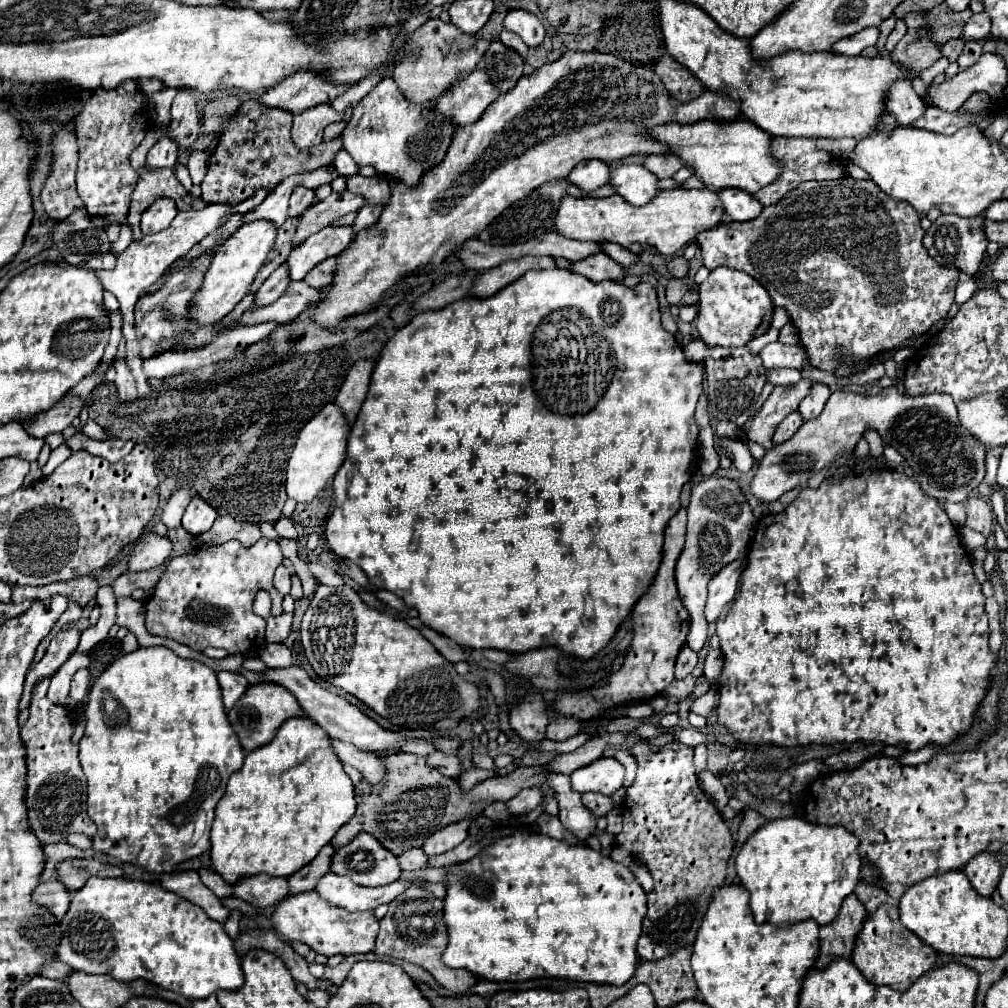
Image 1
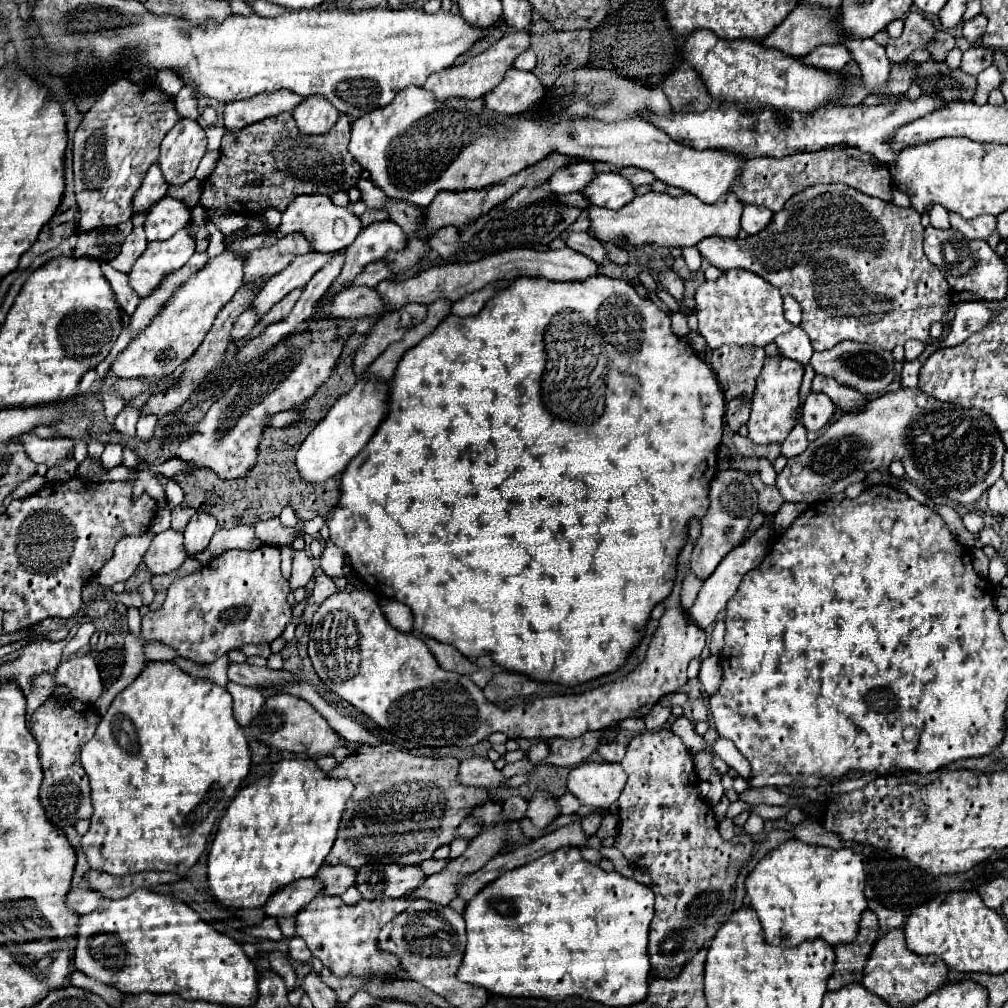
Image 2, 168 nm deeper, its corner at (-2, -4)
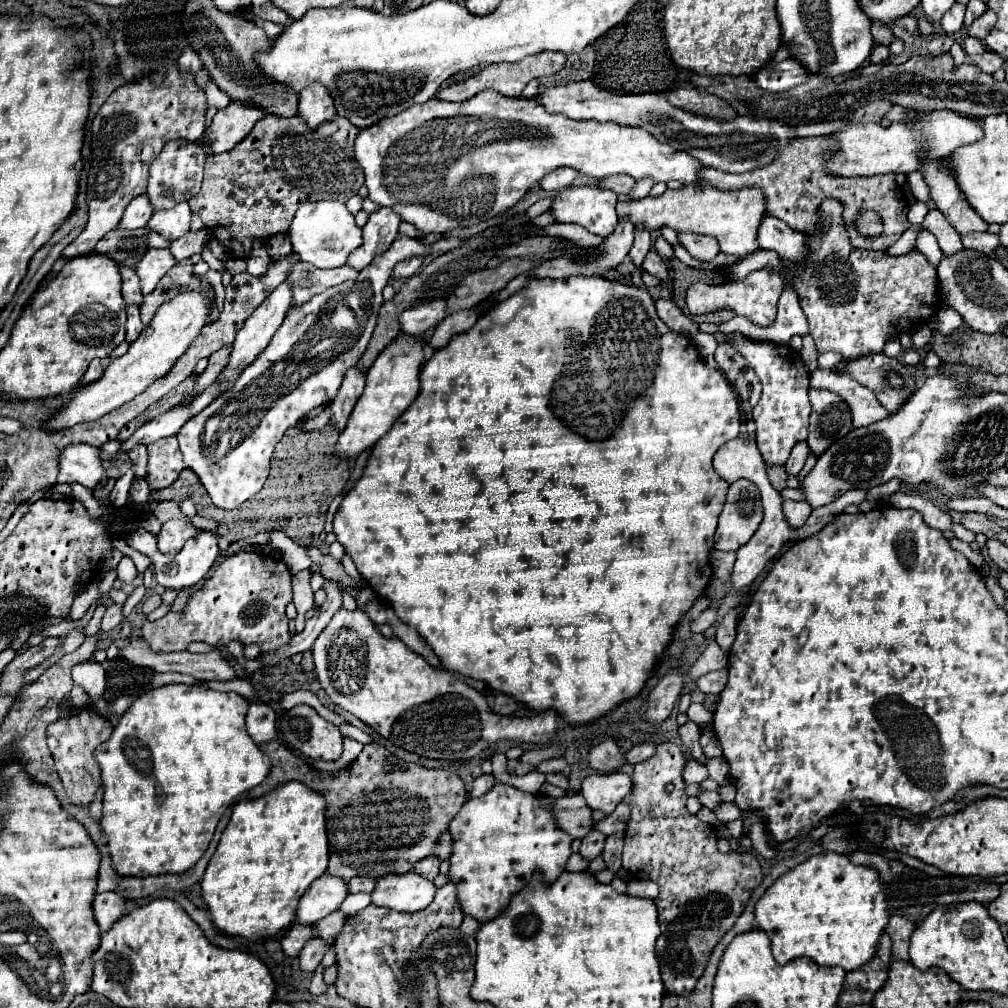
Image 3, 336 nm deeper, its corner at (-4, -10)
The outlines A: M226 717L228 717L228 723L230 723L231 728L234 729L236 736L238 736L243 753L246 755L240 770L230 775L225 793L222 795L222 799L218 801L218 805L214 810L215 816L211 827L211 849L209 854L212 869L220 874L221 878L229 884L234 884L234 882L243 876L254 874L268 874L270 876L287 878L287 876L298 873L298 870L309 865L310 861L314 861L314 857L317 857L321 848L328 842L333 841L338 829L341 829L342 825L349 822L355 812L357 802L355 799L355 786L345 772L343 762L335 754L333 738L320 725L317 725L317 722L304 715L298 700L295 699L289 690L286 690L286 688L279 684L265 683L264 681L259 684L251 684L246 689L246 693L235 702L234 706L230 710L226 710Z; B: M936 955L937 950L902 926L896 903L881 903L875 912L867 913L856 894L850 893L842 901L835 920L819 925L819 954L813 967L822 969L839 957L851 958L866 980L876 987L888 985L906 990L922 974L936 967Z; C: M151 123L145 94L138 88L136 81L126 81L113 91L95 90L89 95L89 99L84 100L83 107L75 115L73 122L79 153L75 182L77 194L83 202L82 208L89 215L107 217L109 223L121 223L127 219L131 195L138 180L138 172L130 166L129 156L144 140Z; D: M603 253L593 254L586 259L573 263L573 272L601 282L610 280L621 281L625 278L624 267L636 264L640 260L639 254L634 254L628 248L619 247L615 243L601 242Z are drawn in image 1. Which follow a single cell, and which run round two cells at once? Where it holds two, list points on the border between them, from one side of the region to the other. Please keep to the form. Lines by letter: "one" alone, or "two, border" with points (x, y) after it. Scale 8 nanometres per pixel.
A: two, border (305, 716), (289, 717), (268, 742), (257, 745), (246, 754)
B: two, border (867, 913), (854, 939), (851, 957)
C: one
D: two, border (603, 253), (606, 252), (615, 261), (624, 266)

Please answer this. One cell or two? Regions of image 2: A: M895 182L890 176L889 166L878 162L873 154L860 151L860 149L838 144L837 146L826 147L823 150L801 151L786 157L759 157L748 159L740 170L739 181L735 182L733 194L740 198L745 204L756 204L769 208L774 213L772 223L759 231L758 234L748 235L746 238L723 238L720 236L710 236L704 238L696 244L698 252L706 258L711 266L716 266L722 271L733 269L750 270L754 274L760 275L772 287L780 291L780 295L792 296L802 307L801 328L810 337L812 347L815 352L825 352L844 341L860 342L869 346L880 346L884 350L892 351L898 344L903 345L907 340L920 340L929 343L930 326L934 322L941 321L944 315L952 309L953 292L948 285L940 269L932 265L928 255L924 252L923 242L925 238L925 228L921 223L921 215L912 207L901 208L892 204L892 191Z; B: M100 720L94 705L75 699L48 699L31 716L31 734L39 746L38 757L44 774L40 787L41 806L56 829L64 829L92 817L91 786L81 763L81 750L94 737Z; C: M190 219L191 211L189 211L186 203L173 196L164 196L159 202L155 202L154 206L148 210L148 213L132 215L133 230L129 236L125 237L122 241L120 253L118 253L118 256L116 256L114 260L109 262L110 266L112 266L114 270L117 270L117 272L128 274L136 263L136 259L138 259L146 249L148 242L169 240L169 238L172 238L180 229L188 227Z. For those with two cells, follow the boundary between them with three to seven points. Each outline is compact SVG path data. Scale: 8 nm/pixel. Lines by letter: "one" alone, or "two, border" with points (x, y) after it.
A: two, border (891, 203), (839, 182), (817, 183), (805, 187), (792, 195), (783, 207), (775, 213)
B: one
C: two, border (146, 213), (143, 220), (143, 230), (148, 241)

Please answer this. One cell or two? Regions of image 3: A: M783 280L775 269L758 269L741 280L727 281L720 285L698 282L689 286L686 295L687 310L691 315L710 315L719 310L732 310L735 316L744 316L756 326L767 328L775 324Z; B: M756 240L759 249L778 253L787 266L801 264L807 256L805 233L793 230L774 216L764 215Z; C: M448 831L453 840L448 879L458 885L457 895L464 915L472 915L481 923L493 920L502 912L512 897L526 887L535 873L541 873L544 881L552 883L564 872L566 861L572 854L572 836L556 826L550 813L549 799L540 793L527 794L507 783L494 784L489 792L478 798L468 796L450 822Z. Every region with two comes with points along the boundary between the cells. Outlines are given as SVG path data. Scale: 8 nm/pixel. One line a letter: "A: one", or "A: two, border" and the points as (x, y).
A: one
B: one
C: one

